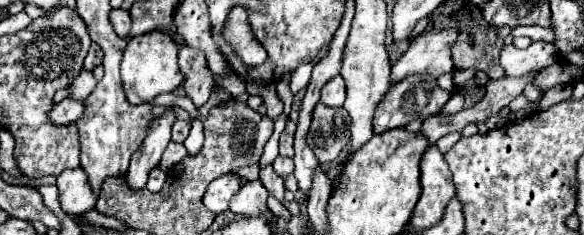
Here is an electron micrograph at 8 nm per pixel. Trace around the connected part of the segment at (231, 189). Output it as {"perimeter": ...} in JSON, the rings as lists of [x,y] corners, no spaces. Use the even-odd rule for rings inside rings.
{"perimeter":[[[226,173],[226,175],[214,179],[204,195],[206,209],[210,209],[214,213],[226,211],[230,199],[240,191],[240,187],[242,187],[242,177],[238,173]]]}

